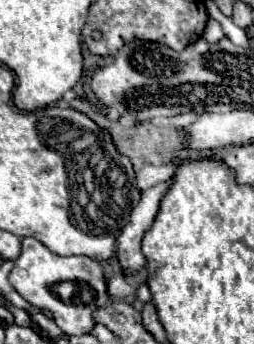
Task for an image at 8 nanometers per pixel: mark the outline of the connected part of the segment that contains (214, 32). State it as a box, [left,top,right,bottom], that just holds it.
[203,17,225,43]

